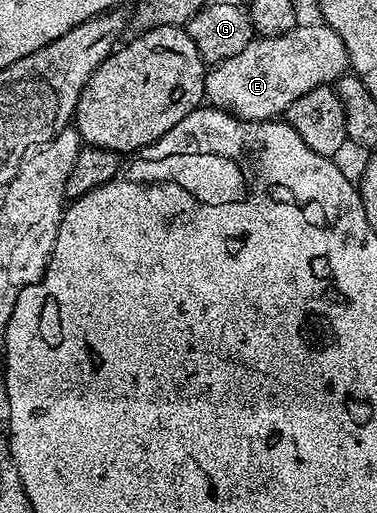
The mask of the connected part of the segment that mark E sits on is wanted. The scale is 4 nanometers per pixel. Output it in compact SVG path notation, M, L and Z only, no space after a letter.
M302 22L279 36L252 39L240 54L213 65L206 73L206 100L213 107L231 112L242 120L272 120L285 114L288 106L292 106L296 98L308 94L308 90L333 85L341 76L347 75L350 59L340 34L324 22L317 23Z

